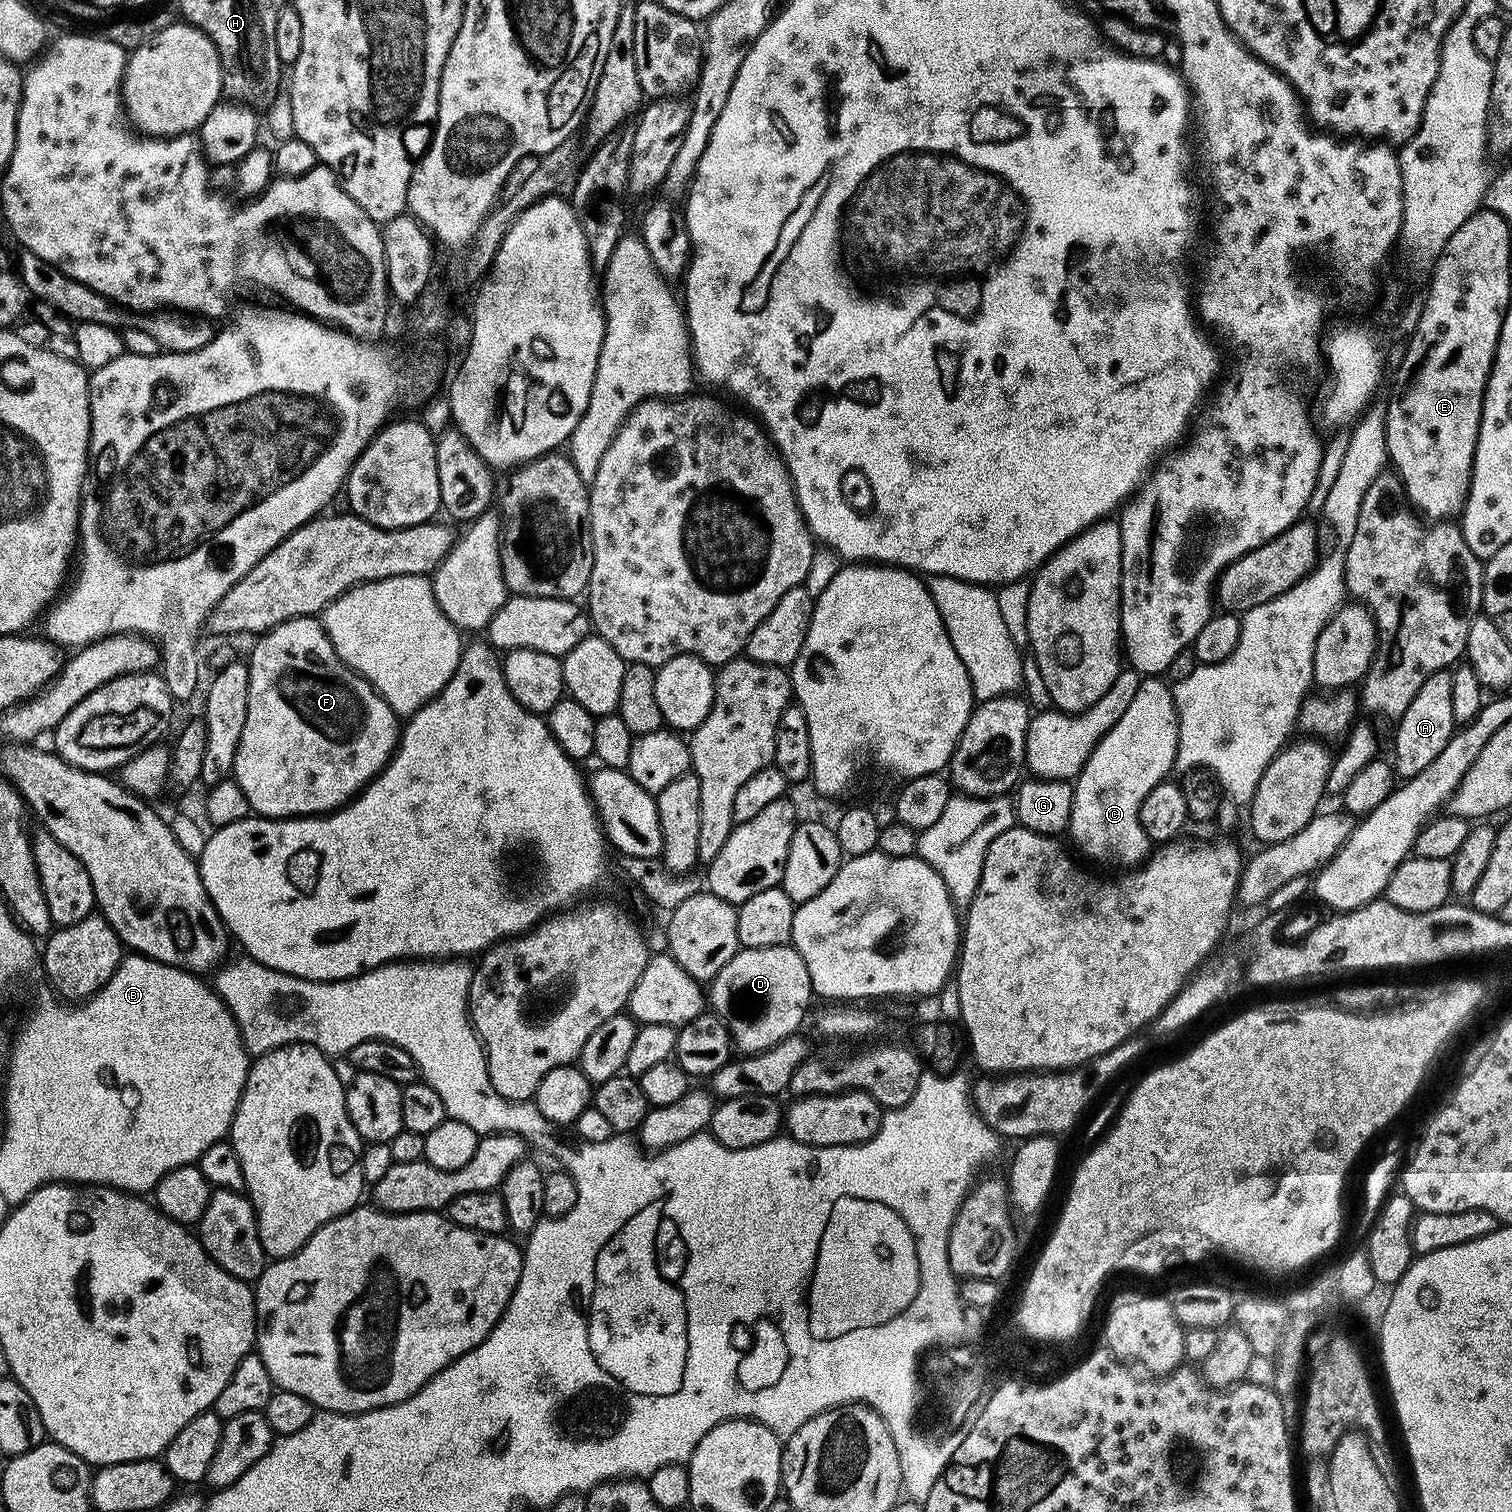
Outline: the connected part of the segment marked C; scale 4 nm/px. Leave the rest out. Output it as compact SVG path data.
M1160 678L1141 679L1134 698L1130 698L1130 706L1126 706L1126 714L1122 714L1122 718L1118 718L1118 722L1114 722L1114 726L1106 735L1099 737L1099 739L1095 741L1096 749L1090 754L1087 753L1084 768L1081 769L1079 775L1076 776L1074 780L1074 806L1072 807L1070 822L1068 823L1066 832L1067 835L1072 835L1073 842L1092 860L1105 860L1108 864L1128 864L1124 866L1136 866L1149 855L1150 841L1146 830L1142 830L1142 822L1140 821L1142 802L1146 798L1146 794L1150 794L1150 790L1154 790L1154 786L1165 783L1167 776L1164 775L1170 770L1173 771L1176 763L1176 751L1178 750L1178 714L1176 713L1176 703L1172 697L1171 687L1169 687L1167 683L1164 685L1162 681L1163 679Z

